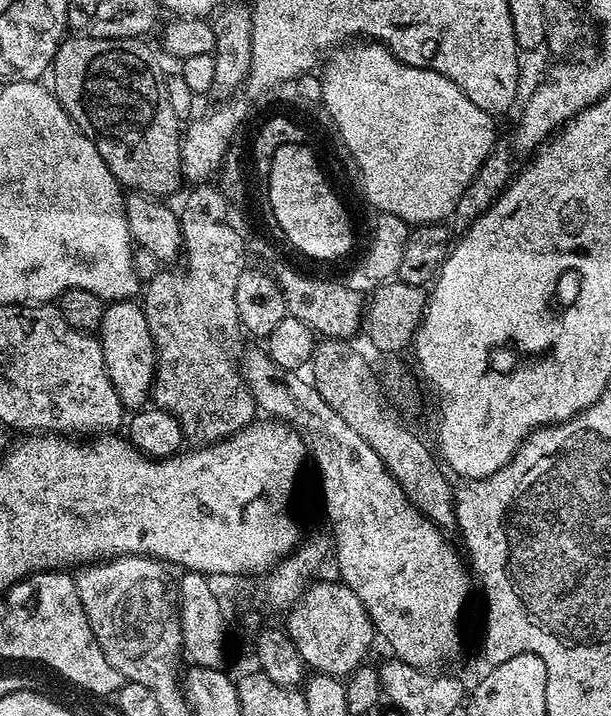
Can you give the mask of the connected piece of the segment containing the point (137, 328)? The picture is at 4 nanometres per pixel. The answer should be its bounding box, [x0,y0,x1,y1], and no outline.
[98,299,156,410]

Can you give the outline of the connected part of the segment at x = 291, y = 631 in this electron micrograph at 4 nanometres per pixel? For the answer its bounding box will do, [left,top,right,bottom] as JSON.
[286,580,374,678]

